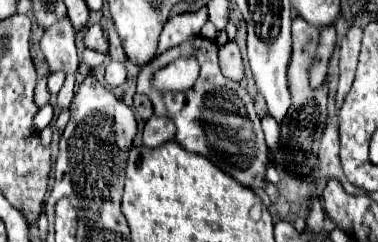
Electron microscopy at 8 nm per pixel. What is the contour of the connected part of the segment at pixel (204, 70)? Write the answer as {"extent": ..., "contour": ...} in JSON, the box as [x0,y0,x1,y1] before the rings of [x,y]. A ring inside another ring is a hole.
{"extent":[138,37,268,187],"contour":[[[192,37],[166,53],[152,59],[140,67],[138,73],[138,93],[148,95],[154,107],[154,115],[170,117],[176,125],[176,141],[192,151],[212,159],[222,171],[230,173],[238,183],[246,187],[264,187],[264,165],[268,163],[268,147],[264,141],[264,131],[260,117],[254,111],[254,101],[250,101],[248,91],[222,75],[216,57],[218,45],[204,37]],[[178,57],[196,57],[200,63],[198,83],[184,93],[158,93],[150,87],[150,77],[156,69],[176,61]]]}

